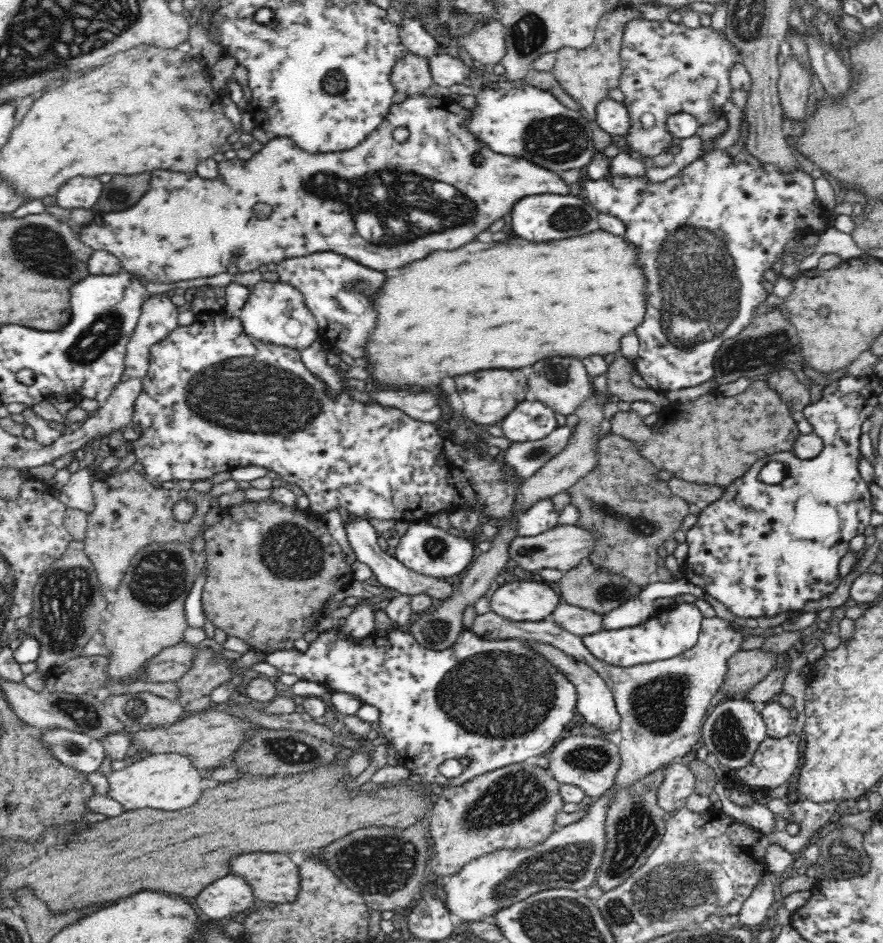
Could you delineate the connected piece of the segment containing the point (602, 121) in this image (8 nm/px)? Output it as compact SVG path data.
M610 98L600 102L592 117L596 126L610 136L615 134L628 134L630 132L630 114L622 102L616 102Z

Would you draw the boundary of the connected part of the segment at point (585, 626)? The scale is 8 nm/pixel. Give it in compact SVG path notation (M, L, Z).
M565 602L552 612L552 622L579 637L604 631L602 620L604 617L601 614Z

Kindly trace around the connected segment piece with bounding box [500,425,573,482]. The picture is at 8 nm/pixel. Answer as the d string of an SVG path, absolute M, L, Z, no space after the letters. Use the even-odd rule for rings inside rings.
M564 425L555 428L546 438L540 440L526 441L523 443L512 443L500 456L502 463L509 469L514 470L518 480L526 481L532 478L536 471L546 466L568 448L572 429Z

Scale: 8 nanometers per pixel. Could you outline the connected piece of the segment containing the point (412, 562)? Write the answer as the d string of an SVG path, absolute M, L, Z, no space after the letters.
M428 522L412 523L404 536L395 547L395 557L410 570L432 576L434 578L445 579L448 576L460 574L464 568L468 568L474 556L474 546L477 537L464 535L462 537L451 536L448 530L441 530L436 526L431 526Z

